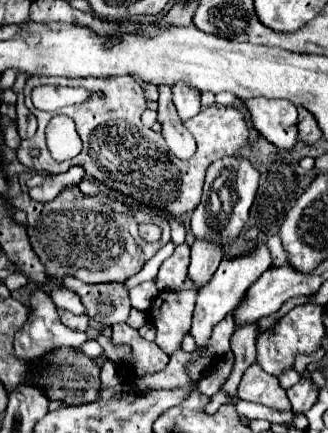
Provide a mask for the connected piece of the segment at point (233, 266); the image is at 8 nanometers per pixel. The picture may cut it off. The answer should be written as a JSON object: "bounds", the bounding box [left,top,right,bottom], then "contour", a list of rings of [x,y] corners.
{"bounds":[190,242,274,348],"contour":[[[266,242],[258,244],[250,252],[246,252],[244,256],[224,258],[220,262],[220,268],[216,270],[214,278],[202,290],[198,290],[198,300],[196,300],[196,310],[194,310],[194,322],[192,322],[192,330],[190,330],[198,348],[206,346],[206,342],[210,338],[212,326],[218,324],[222,318],[226,318],[226,314],[232,312],[234,306],[238,306],[238,302],[242,300],[242,294],[250,288],[250,284],[254,280],[258,280],[272,266],[272,262],[274,260],[272,260],[272,254],[270,254],[270,248],[266,246]]]}

